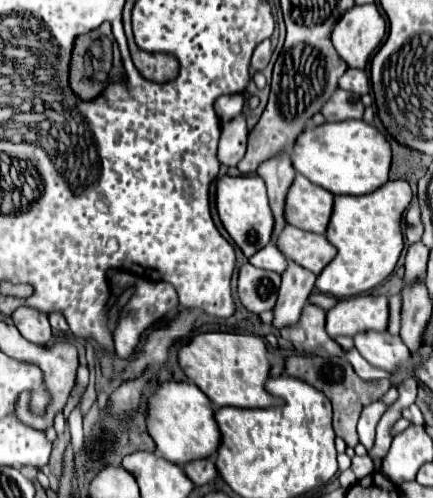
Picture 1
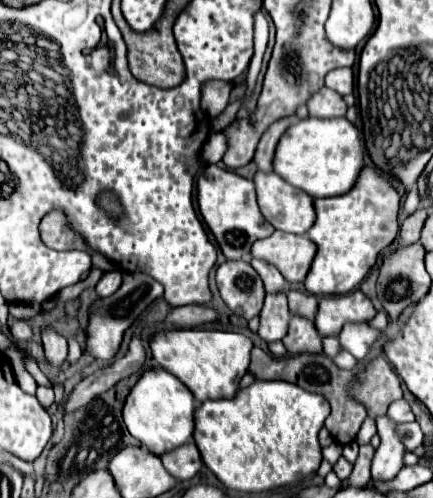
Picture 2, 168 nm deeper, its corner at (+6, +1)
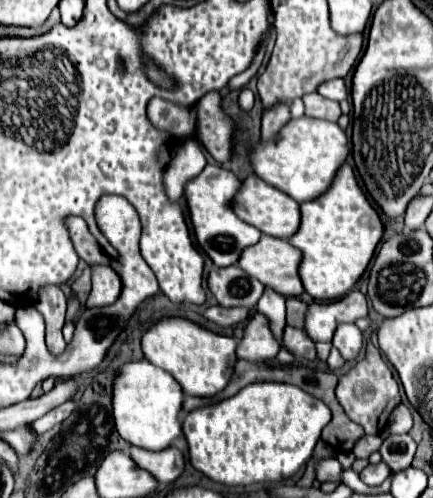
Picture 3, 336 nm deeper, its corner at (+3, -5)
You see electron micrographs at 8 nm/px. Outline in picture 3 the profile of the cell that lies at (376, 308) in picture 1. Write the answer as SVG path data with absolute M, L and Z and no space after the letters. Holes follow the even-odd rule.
M352 290L342 300L308 306L306 332L314 342L332 342L336 328L344 322L356 322L368 316L368 300L360 290Z

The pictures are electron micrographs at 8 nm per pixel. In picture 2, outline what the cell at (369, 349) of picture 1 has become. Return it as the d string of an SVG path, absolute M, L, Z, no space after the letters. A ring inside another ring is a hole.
M365 322L345 324L339 332L339 344L343 350L351 352L357 360L363 360L371 348L371 344L379 338L379 330L371 328Z

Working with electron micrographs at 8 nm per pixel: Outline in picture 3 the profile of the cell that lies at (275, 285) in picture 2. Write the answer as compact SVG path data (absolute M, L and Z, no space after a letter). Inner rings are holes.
M268 288L264 290L264 294L258 302L258 312L268 316L272 332L278 340L282 338L282 332L284 332L284 302L286 302L286 298L282 294L276 294L274 290L268 290Z

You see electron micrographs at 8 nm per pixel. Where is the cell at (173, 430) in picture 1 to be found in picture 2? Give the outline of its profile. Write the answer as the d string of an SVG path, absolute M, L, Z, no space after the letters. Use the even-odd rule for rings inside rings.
M147 368L125 398L123 422L133 438L159 456L161 452L169 452L169 448L177 448L177 444L193 440L193 412L193 394L181 380L165 368Z

